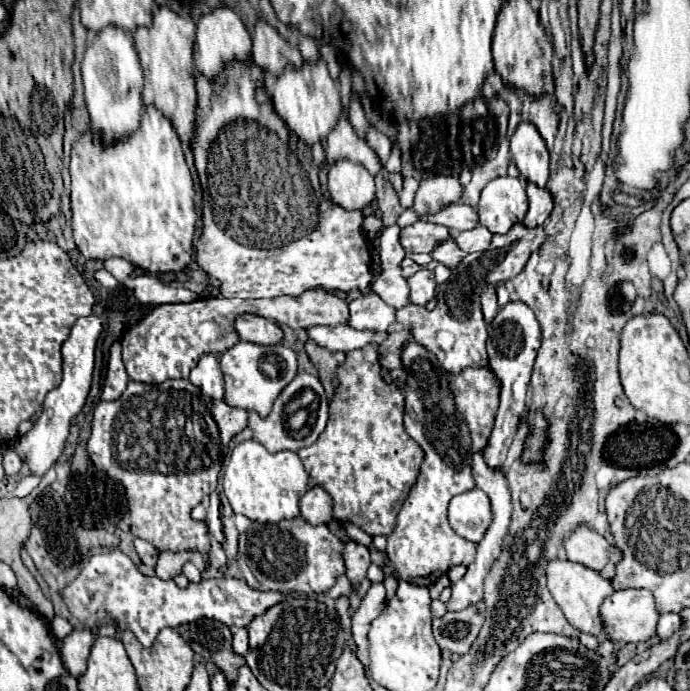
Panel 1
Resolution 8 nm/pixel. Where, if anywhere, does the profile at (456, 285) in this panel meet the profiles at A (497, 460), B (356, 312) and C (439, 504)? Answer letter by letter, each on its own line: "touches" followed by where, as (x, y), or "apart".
A: touches (486, 348)
B: touches (394, 316)
C: touches (437, 359)

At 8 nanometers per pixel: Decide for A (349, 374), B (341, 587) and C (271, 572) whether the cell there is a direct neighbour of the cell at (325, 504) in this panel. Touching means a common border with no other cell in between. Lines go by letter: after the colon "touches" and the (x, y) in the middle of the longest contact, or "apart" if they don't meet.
A: touches (330, 497)
B: apart
C: touches (305, 519)

